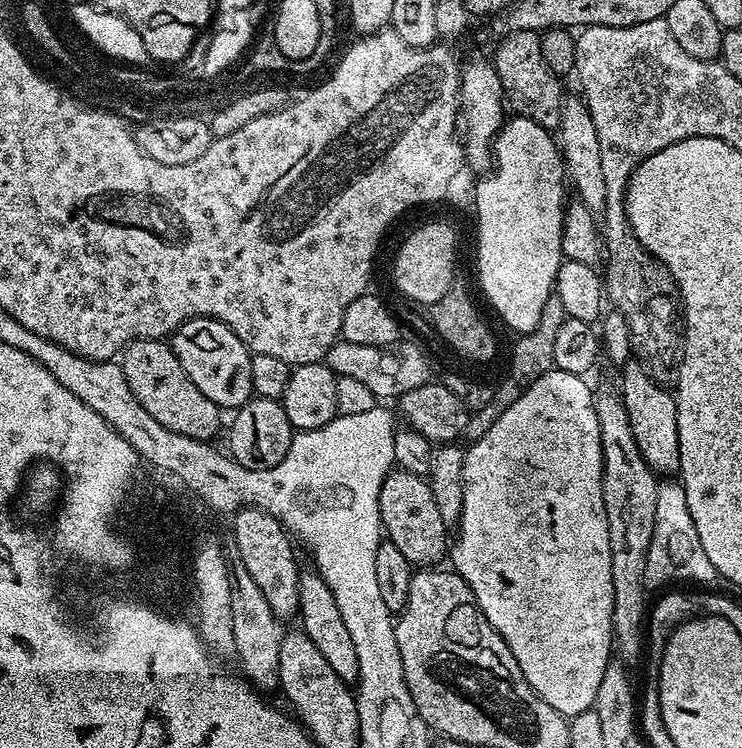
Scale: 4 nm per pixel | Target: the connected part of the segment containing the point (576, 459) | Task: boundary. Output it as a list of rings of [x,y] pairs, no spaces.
[[[553,370],[546,374],[542,374],[539,378],[531,381],[531,383],[525,387],[524,392],[519,398],[504,411],[502,418],[498,418],[498,422],[494,422],[494,426],[490,426],[490,430],[486,430],[486,434],[482,434],[482,438],[473,440],[467,445],[464,453],[464,497],[462,498],[462,514],[460,515],[458,531],[460,531],[460,533],[457,534],[456,540],[454,536],[454,543],[450,548],[450,561],[452,560],[451,567],[470,586],[470,590],[476,599],[476,604],[482,610],[484,617],[490,622],[490,626],[494,626],[494,630],[498,630],[498,634],[506,642],[506,646],[510,646],[510,650],[514,654],[514,658],[518,662],[518,666],[522,670],[526,682],[530,682],[530,686],[533,690],[535,690],[547,704],[554,706],[554,710],[558,710],[566,718],[574,717],[580,712],[591,709],[596,703],[598,686],[602,686],[602,676],[606,674],[608,661],[613,659],[614,656],[614,639],[612,633],[614,582],[611,580],[611,546],[610,538],[608,537],[607,514],[603,506],[603,446],[600,444],[598,414],[595,413],[593,392],[584,376],[575,376],[569,372],[562,372],[559,370]]]

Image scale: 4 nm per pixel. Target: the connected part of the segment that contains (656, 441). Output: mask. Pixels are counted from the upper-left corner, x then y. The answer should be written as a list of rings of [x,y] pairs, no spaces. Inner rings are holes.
[[[628,362],[623,365],[624,381],[619,381],[618,391],[629,412],[630,430],[638,444],[642,458],[656,474],[662,472],[679,473],[680,443],[678,442],[678,414],[676,398],[660,384],[651,380],[649,369],[639,362]]]

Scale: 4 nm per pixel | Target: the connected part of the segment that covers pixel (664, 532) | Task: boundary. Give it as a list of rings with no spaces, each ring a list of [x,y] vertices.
[[[661,483],[657,490],[657,513],[654,515],[653,537],[650,538],[648,557],[646,558],[645,578],[649,585],[668,584],[671,580],[693,580],[693,585],[711,585],[716,575],[714,562],[706,558],[694,518],[686,506],[684,485]]]

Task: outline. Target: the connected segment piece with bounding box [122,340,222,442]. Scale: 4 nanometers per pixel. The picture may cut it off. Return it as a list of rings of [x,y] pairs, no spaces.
[[[133,340],[122,353],[125,380],[134,398],[147,413],[167,430],[188,438],[211,441],[220,428],[222,410],[182,370],[178,358],[172,352],[171,343],[164,340]]]

